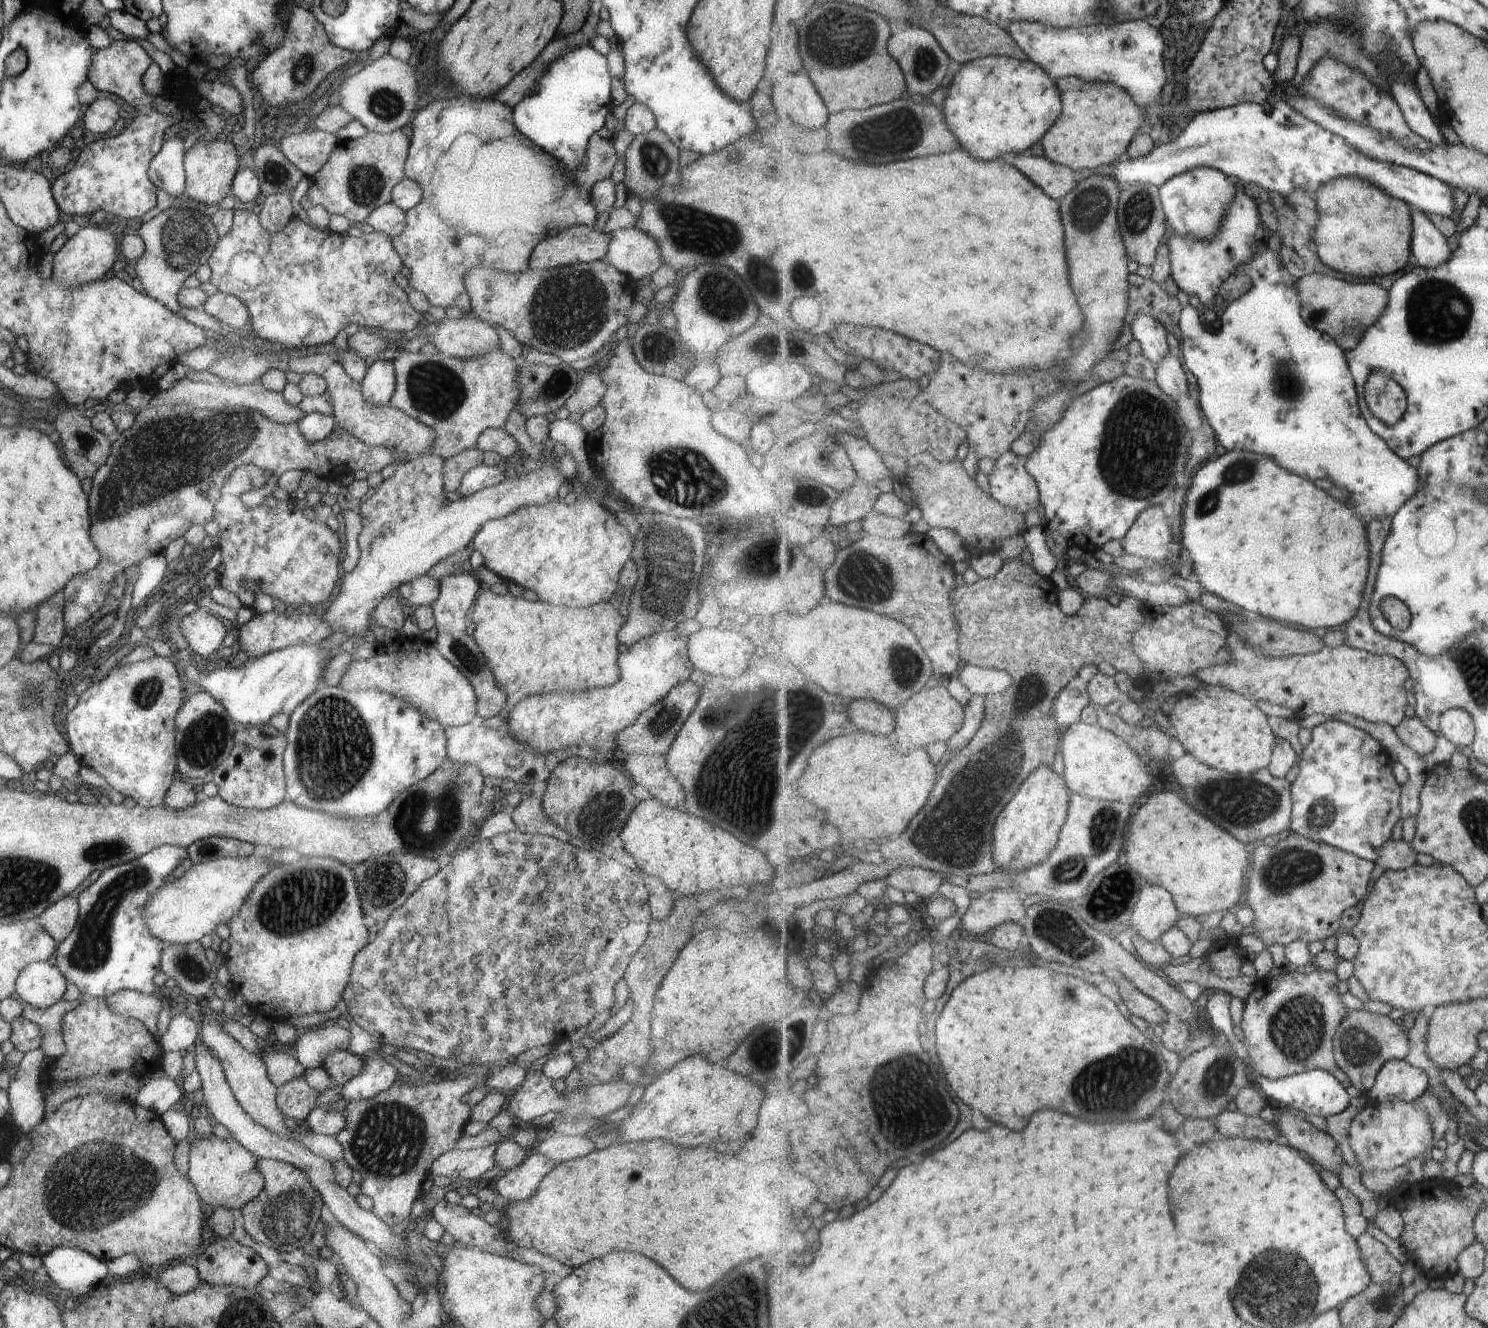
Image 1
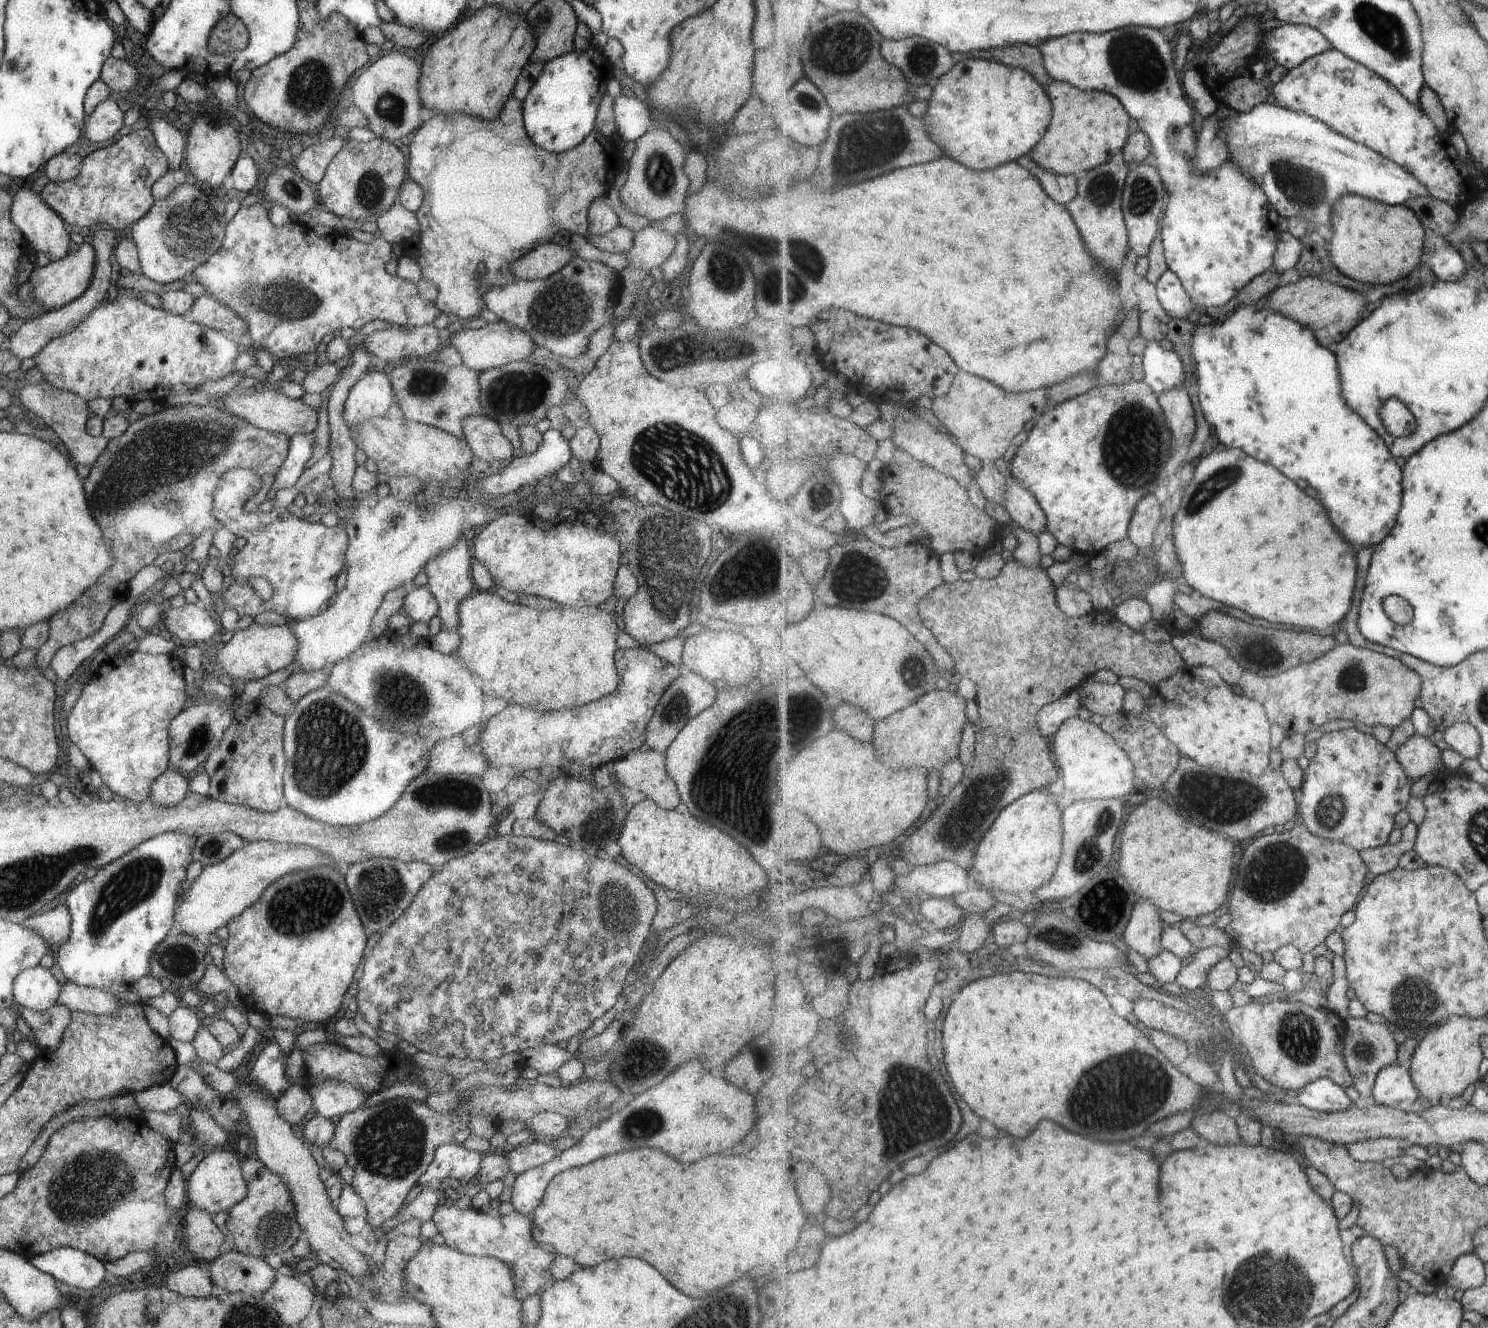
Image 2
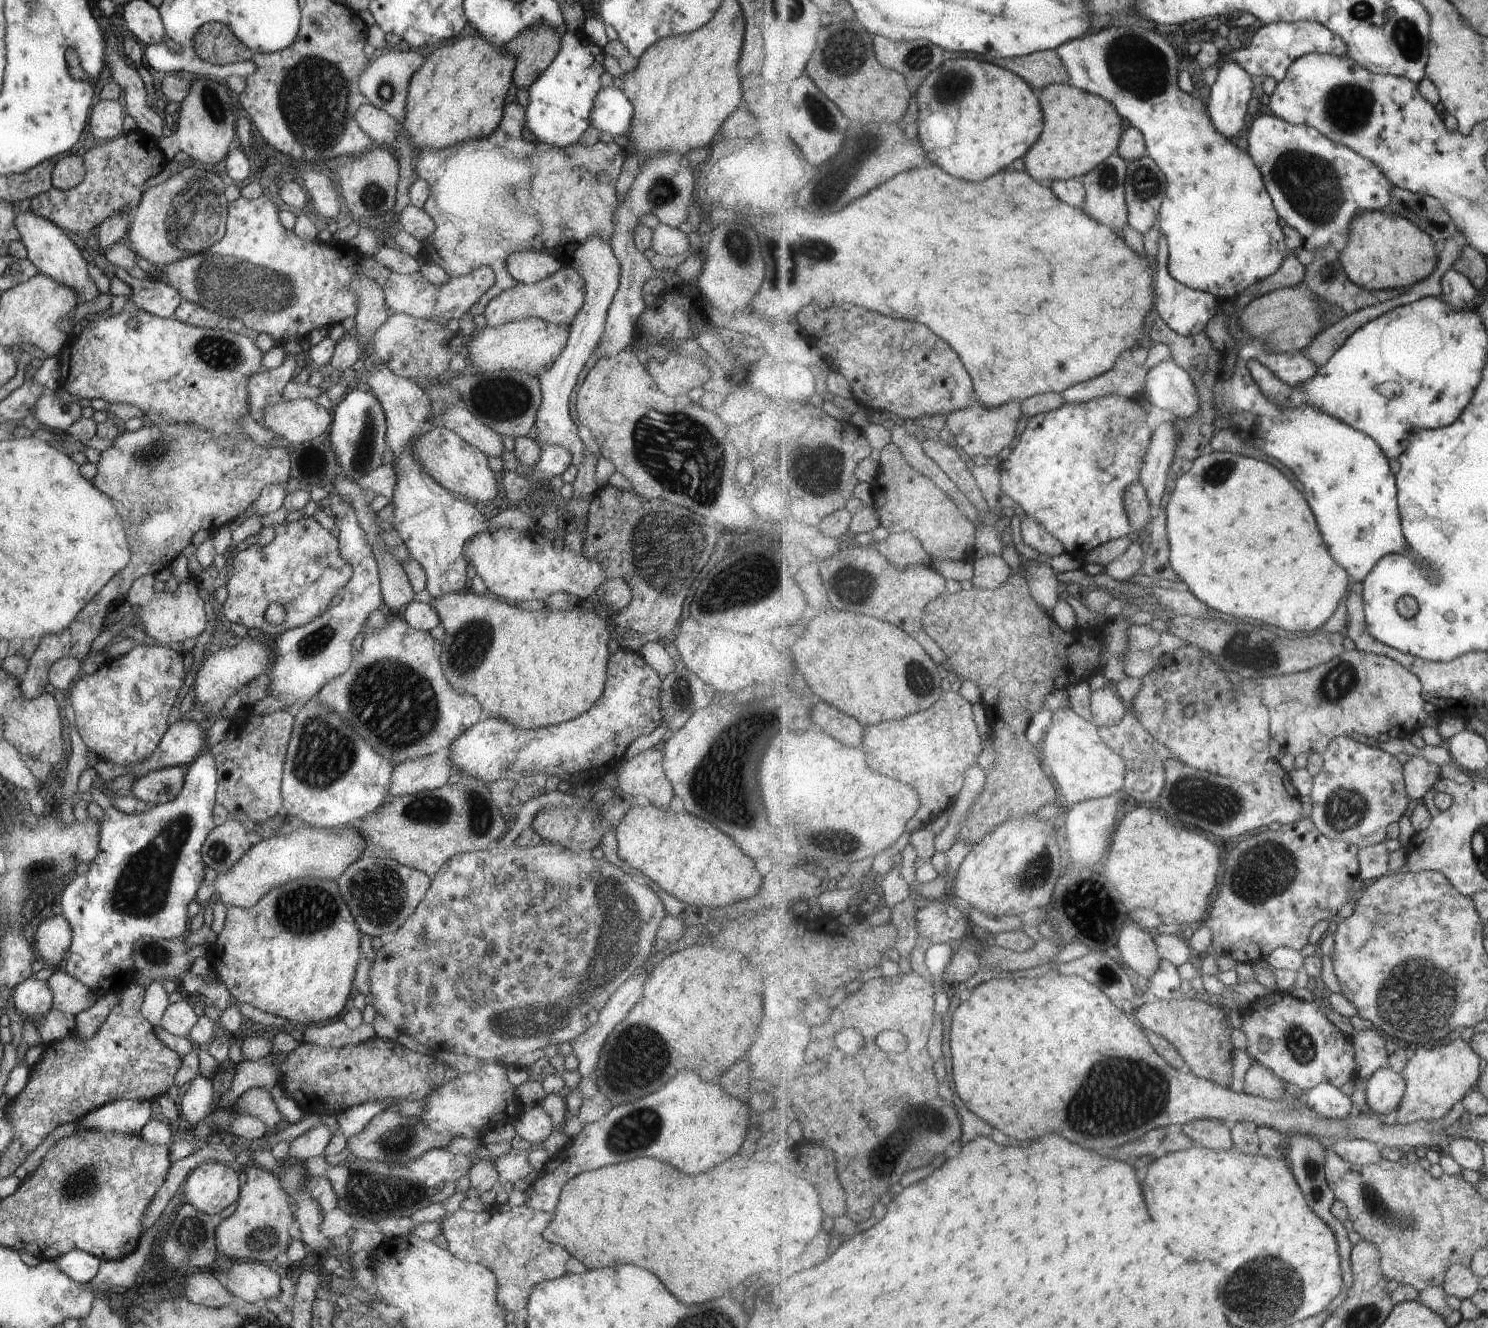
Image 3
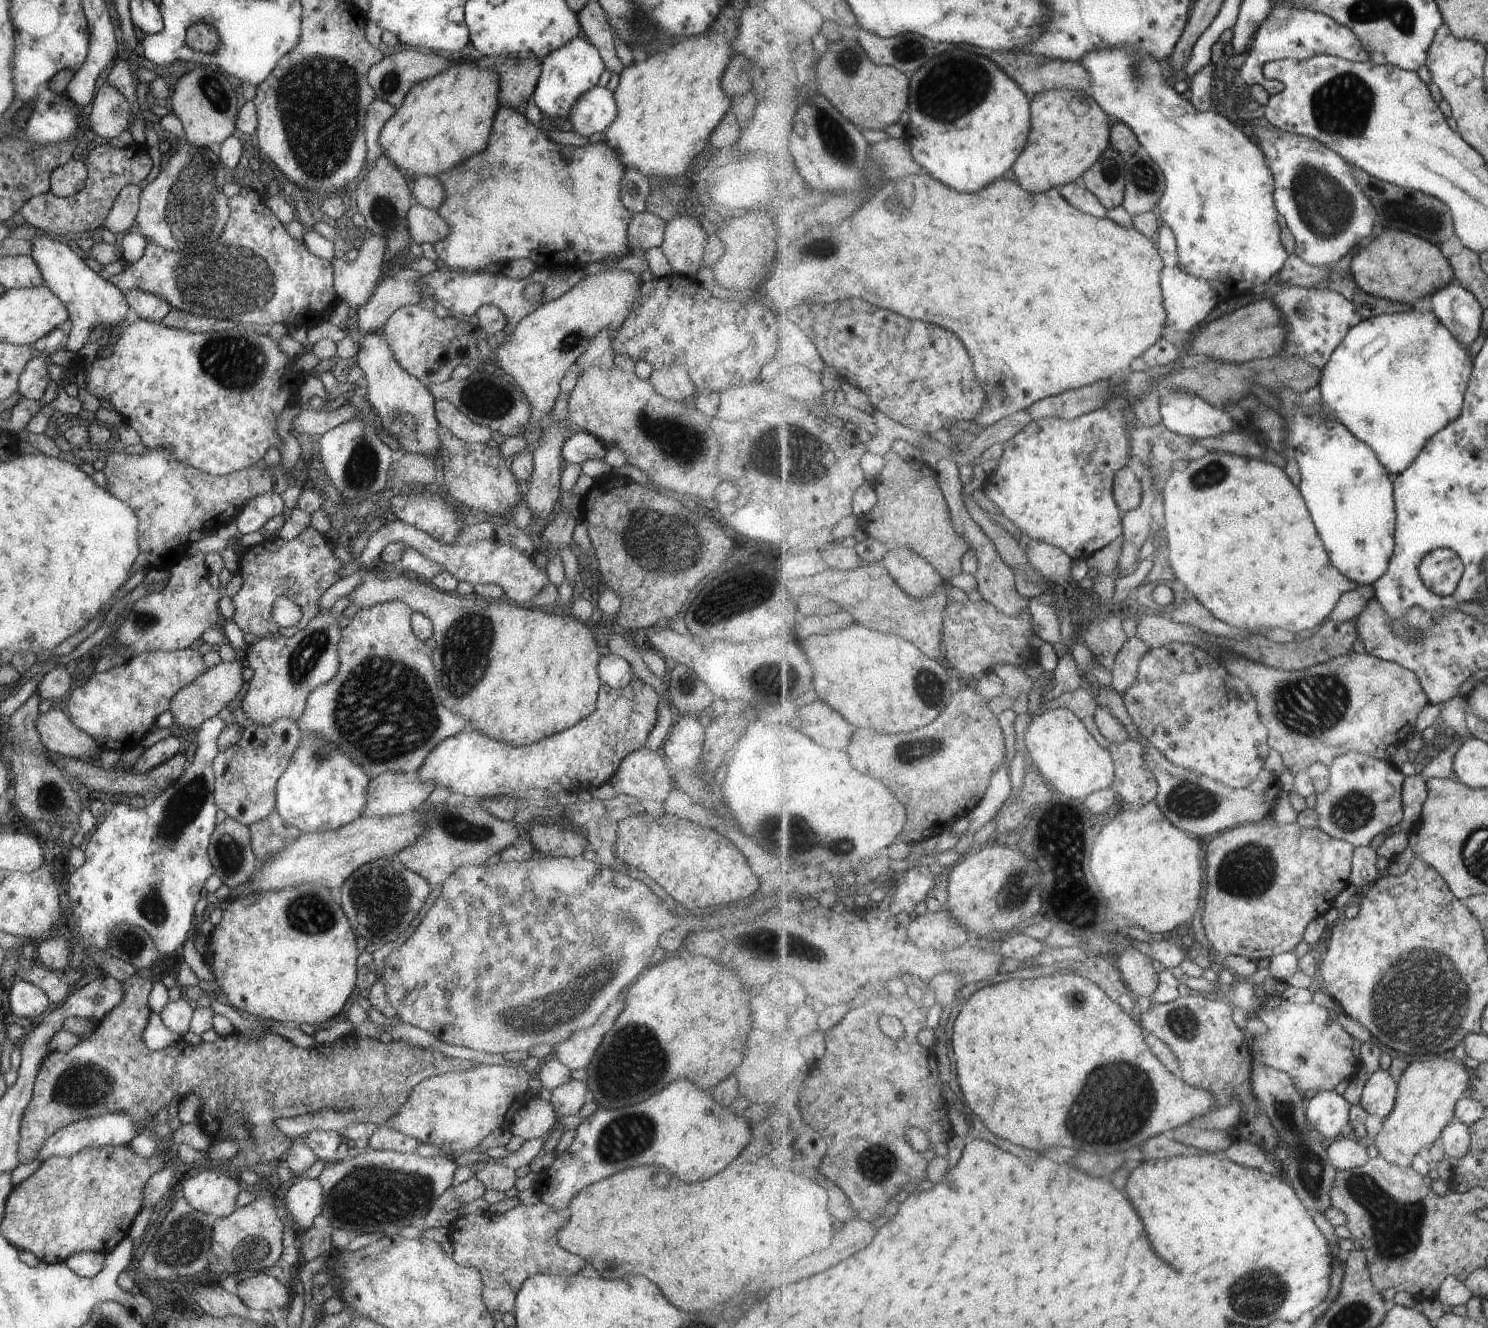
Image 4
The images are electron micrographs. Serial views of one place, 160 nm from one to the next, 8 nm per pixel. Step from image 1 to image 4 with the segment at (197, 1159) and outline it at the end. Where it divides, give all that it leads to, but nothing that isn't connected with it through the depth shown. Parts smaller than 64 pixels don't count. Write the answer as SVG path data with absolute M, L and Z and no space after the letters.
M213 1169L198 1170L181 1179L181 1183L181 1194L193 1210L219 1218L229 1216L235 1210L235 1198L243 1186L242 1183L238 1183L229 1176L223 1176Z

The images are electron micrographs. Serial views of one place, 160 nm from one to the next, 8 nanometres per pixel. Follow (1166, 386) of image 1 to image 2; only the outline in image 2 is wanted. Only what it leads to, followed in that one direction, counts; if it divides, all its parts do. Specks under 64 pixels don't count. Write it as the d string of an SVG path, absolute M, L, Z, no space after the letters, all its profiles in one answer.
M1182 383L1175 389L1165 391L1159 396L1161 406L1168 420L1173 438L1173 450L1181 451L1187 442L1192 442L1196 435L1196 412L1190 392Z

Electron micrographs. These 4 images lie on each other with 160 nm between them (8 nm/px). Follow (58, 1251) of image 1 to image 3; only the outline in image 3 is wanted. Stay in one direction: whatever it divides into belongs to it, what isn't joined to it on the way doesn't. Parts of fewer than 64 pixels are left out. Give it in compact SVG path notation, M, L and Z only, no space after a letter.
M79 1249L65 1251L61 1256L52 1259L70 1279L78 1283L87 1283L97 1274L99 1259L91 1253Z

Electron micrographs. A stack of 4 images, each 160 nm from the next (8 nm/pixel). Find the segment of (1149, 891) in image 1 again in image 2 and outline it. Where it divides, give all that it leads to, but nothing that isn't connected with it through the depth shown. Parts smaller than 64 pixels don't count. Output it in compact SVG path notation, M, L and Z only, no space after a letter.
M1143 899L1135 905L1124 934L1125 942L1146 961L1163 951L1162 934L1167 925L1159 911L1152 900Z

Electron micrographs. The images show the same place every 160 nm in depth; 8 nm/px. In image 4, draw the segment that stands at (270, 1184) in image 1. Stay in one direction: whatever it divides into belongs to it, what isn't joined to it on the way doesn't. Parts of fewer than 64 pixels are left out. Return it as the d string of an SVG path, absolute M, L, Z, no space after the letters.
M259 1183L255 1188L248 1188L255 1196L253 1202L235 1209L229 1216L216 1217L214 1220L210 1250L215 1254L215 1262L219 1264L221 1272L236 1274L237 1282L280 1263L283 1224L277 1218L277 1210L273 1207L271 1188L274 1188L274 1184Z

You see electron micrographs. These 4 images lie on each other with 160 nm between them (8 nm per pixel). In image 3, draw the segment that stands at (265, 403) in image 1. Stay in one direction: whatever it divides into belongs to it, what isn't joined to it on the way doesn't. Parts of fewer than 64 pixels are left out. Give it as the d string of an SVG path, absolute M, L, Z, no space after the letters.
M311 399L277 400L264 409L265 428L285 438L288 443L300 443L319 436L332 421L331 412Z

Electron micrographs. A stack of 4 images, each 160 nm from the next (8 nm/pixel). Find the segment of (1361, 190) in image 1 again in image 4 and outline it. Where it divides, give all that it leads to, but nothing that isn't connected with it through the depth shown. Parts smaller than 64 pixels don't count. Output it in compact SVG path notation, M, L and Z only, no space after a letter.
M1385 229L1376 238L1373 238L1369 245L1358 247L1353 254L1352 271L1358 285L1369 294L1382 299L1389 299L1395 303L1409 303L1412 305L1413 302L1417 302L1421 298L1430 301L1437 291L1447 287L1456 278L1456 272L1449 258L1443 256L1443 252L1437 248L1436 244L1407 231Z

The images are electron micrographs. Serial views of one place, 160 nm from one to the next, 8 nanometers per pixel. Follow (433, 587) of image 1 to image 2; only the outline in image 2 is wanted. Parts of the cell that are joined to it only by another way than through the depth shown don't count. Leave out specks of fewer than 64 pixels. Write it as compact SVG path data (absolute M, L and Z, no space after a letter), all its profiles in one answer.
M409 585L409 592L405 595L403 610L410 622L421 621L427 623L438 613L438 604L429 592L428 586Z

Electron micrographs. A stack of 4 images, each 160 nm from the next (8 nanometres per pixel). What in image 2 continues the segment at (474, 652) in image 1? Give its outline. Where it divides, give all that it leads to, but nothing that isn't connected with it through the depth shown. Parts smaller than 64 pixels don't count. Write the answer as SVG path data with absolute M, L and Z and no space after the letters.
M461 536L449 548L437 553L423 563L422 571L426 576L426 585L438 604L436 615L441 620L441 628L443 625L451 629L456 628L458 623L457 605L462 598L475 590L475 585L470 576L473 558L469 549L469 538Z

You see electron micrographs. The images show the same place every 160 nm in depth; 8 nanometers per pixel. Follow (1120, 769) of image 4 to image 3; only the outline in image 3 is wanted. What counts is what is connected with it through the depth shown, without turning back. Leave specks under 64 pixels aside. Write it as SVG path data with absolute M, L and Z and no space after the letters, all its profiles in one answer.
M1129 710L1124 714L1119 724L1103 727L1100 735L1105 744L1109 745L1127 764L1125 792L1140 803L1157 801L1166 785L1166 768L1164 762L1173 757L1171 750L1159 742L1137 718L1136 712Z

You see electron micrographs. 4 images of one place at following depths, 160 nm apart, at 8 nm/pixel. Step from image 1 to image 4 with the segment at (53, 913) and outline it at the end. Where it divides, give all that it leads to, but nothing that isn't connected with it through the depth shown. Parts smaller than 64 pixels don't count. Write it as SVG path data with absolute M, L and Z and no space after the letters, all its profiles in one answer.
M56 932L35 943L36 962L43 965L46 969L61 972L67 964L67 956L70 952L67 950L68 935L65 932Z

